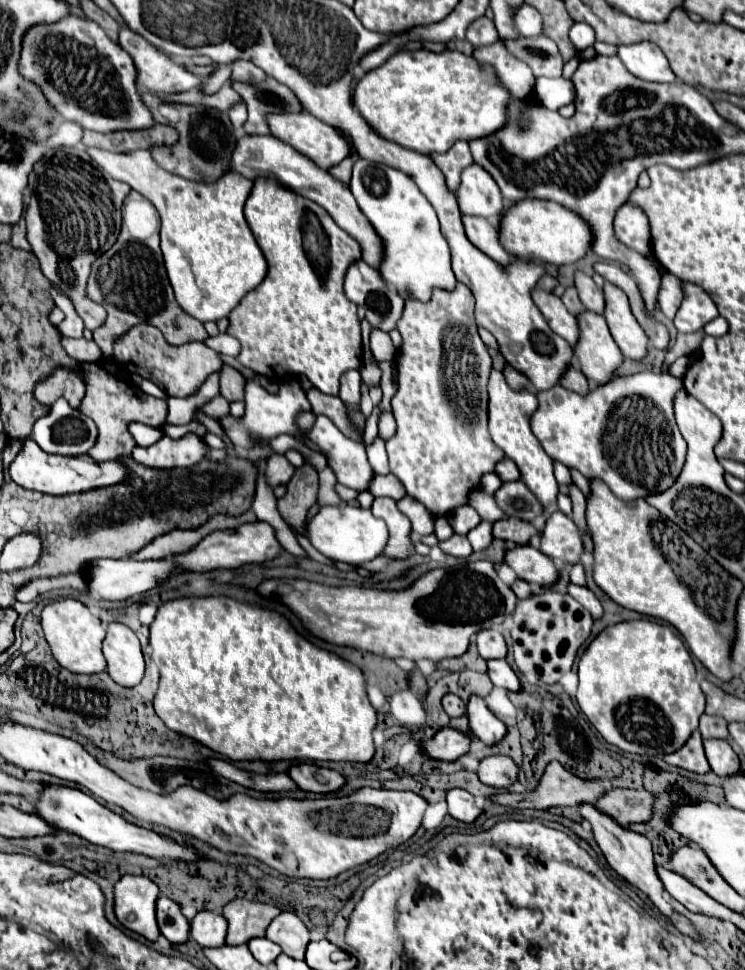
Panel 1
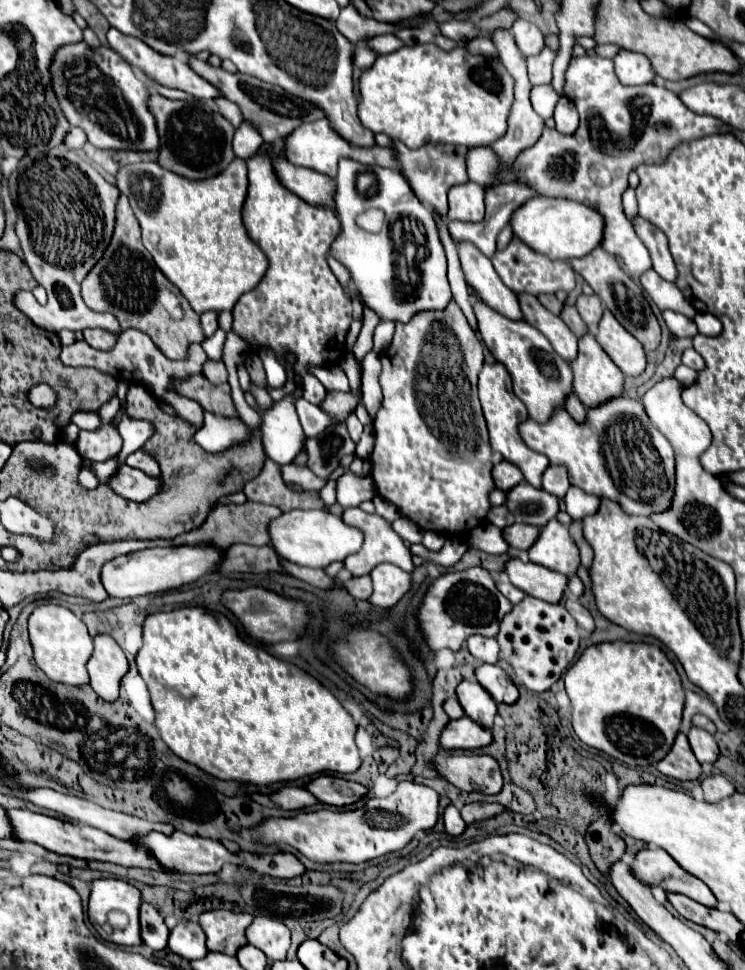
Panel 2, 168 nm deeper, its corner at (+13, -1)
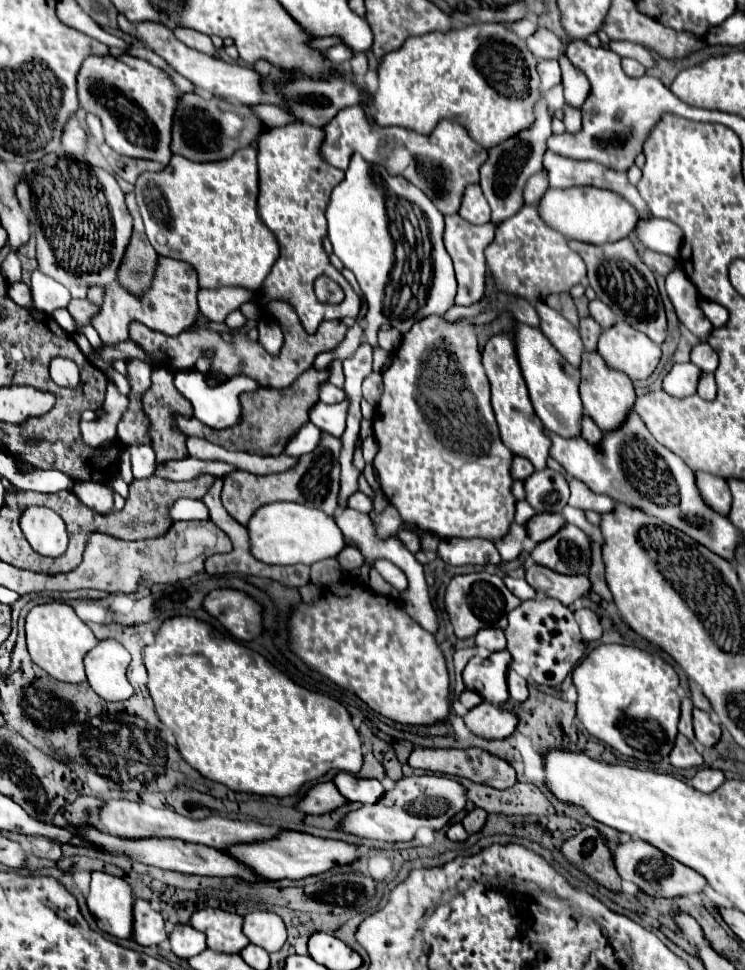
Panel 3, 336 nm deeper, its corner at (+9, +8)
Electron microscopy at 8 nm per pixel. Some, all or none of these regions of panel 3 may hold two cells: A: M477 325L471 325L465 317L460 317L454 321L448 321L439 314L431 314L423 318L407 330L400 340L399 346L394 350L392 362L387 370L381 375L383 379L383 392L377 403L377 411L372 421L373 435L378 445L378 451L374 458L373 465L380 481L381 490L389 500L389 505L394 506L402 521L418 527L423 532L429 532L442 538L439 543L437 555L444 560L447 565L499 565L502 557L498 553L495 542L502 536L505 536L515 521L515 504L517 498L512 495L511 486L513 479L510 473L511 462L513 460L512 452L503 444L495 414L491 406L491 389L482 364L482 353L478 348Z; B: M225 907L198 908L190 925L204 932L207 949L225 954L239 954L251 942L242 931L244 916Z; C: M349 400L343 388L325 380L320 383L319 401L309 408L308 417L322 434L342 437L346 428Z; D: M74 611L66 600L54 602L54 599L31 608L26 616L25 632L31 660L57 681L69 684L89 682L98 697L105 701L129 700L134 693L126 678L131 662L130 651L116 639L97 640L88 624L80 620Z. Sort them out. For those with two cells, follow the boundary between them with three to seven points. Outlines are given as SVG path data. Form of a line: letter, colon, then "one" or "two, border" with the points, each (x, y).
A: two, border (442, 539), (449, 537), (483, 537), (492, 543)
B: one
C: two, border (345, 396), (335, 403), (319, 401)
D: two, border (99, 641), (82, 658), (87, 680)

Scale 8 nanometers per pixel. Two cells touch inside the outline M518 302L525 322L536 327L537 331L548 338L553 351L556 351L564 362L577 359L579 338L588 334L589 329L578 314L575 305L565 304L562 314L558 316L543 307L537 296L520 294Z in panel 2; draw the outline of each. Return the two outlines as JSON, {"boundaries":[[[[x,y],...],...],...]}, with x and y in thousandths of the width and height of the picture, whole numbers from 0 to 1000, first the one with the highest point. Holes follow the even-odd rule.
{"boundaries":[[[[698,303],[695,311],[705,332],[719,337],[721,341],[736,348],[742,362],[746,362],[746,365],[752,366],[757,373],[774,370],[777,348],[768,344],[762,336],[758,336],[752,326],[729,316],[721,305]]],[[[758,313],[752,327],[754,331],[757,331],[758,336],[762,336],[764,340],[768,341],[768,344],[773,345],[774,348],[783,348],[784,345],[789,344],[791,339],[776,324],[772,314]]]]}

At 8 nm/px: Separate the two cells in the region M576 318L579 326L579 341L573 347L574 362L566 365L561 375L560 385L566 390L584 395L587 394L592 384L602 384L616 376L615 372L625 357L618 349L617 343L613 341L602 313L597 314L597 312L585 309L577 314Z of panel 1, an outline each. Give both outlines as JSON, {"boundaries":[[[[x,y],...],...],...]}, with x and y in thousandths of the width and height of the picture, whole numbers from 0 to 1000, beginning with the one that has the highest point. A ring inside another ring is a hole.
{"boundaries":[[[[783,320],[774,324],[777,352],[769,358],[770,373],[793,396],[815,394],[839,370],[817,341],[809,324]]],[[[772,373],[760,376],[756,387],[753,387],[752,397],[760,402],[774,404],[774,406],[788,406],[795,398],[793,393],[780,385]]]]}

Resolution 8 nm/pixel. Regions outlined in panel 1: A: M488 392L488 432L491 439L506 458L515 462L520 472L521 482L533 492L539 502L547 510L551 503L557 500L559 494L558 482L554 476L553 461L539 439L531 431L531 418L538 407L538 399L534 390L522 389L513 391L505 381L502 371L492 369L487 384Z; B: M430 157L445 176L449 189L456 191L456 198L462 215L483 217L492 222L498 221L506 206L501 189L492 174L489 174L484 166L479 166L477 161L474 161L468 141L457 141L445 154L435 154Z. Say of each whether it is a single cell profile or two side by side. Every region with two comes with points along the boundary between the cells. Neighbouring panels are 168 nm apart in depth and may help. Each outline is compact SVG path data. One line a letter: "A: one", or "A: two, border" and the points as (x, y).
A: one
B: two, border (473, 162), (461, 172), (459, 176), (460, 182), (456, 187), (456, 191)

